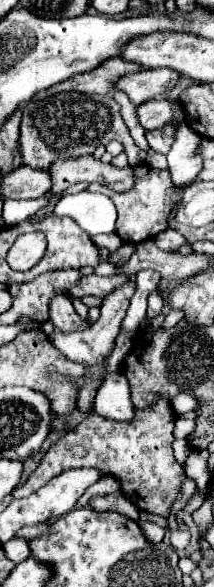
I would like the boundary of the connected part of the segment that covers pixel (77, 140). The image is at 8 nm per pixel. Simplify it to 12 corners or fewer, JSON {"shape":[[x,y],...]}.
{"shape":[[62,92],[24,106],[20,156],[48,170],[58,158],[134,144],[112,94]]}

